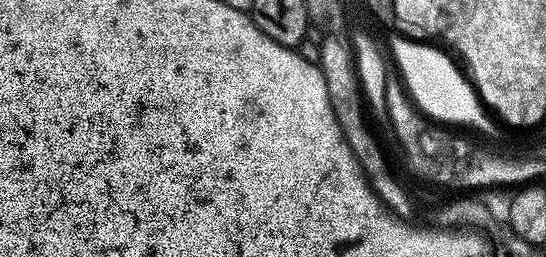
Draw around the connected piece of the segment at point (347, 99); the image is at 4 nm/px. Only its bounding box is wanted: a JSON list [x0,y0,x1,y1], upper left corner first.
[319,37,415,220]

